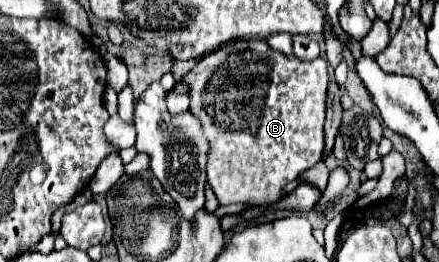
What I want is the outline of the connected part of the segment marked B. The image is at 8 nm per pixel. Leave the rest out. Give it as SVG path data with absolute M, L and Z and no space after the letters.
M237 40L231 42L227 46L223 46L221 50L201 58L197 62L197 66L181 80L181 84L175 88L175 92L183 92L189 88L191 94L191 112L195 116L201 118L205 134L211 142L211 154L209 154L209 162L207 162L207 176L209 176L209 184L215 192L215 196L219 198L219 204L237 204L237 202L249 202L251 206L261 206L261 204L273 204L279 198L283 198L281 190L285 184L293 182L303 170L311 168L313 164L317 164L319 160L323 160L323 124L325 124L325 96L327 96L327 84L329 84L329 74L327 74L327 62L323 58L315 58L311 62L303 62L295 56L287 58L287 54L279 54L277 50L271 50L271 46L265 40Z

